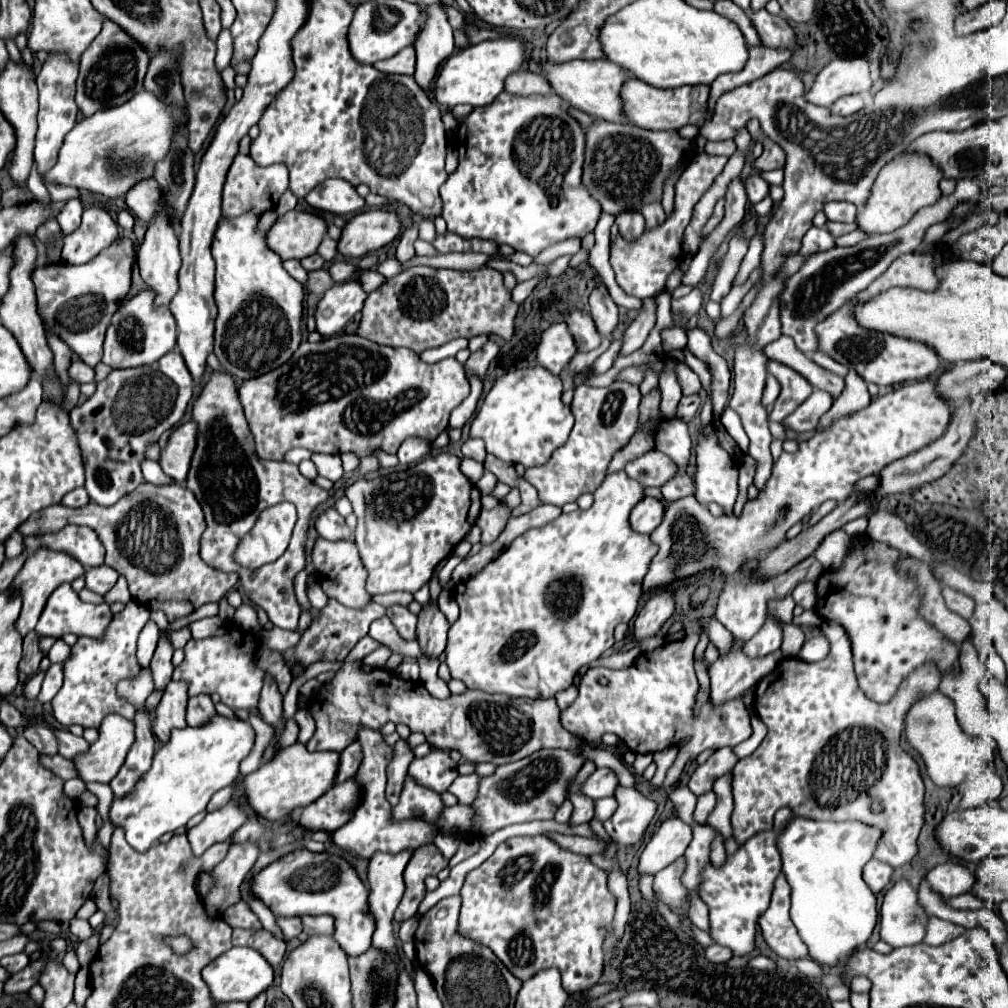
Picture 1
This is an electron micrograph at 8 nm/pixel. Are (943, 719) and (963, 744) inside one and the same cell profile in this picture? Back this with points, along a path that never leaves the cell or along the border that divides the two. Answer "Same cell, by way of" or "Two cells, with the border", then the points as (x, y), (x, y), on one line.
Same cell, by way of (951, 732)

